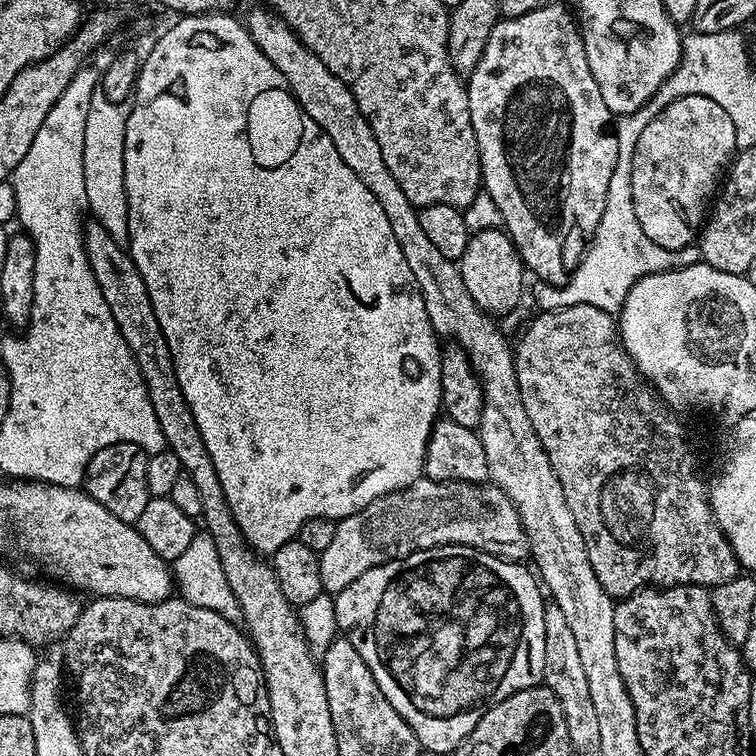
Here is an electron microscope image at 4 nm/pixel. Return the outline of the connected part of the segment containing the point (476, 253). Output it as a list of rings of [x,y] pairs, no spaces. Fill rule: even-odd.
[[[483,227],[473,233],[458,263],[466,290],[475,304],[488,315],[506,314],[517,306],[524,288],[526,269],[512,239],[501,227]]]

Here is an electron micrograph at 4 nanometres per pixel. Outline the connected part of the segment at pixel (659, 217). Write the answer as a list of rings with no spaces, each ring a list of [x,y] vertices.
[[[680,96],[649,122],[634,146],[630,186],[638,226],[650,242],[678,251],[697,239],[718,181],[736,151],[734,122],[714,98]]]

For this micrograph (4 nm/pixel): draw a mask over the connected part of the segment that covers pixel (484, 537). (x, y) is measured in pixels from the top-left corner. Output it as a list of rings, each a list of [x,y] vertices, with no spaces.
[[[421,478],[337,523],[334,541],[320,553],[324,592],[335,596],[374,566],[447,544],[465,544],[513,562],[527,561],[530,556],[528,535],[520,525],[518,510],[495,484]]]

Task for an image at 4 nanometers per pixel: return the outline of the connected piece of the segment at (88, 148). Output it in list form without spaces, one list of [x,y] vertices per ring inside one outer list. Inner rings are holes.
[[[100,85],[91,92],[89,113],[86,114],[86,129],[83,131],[83,186],[84,200],[107,233],[123,248],[129,242],[129,207],[126,206],[125,192],[125,132],[126,120],[133,103],[111,102]]]

